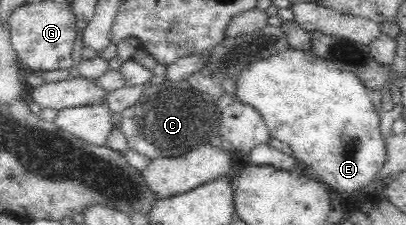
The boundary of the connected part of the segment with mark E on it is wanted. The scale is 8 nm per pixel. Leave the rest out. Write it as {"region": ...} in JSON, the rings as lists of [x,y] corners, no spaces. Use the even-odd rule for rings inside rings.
{"region":[[[288,47],[286,50],[281,50],[273,55],[268,55],[260,59],[249,62],[234,78],[234,90],[236,90],[236,96],[234,97],[239,103],[247,104],[251,106],[268,127],[270,136],[288,144],[292,149],[294,158],[308,171],[307,174],[318,179],[325,184],[334,194],[346,195],[354,190],[360,190],[364,187],[374,185],[376,173],[384,166],[387,160],[387,151],[384,145],[385,140],[382,138],[379,132],[379,119],[380,115],[374,108],[374,103],[370,99],[367,88],[362,84],[360,78],[358,78],[353,72],[343,70],[335,62],[326,60],[316,56],[314,53],[298,50],[292,47]]]}

